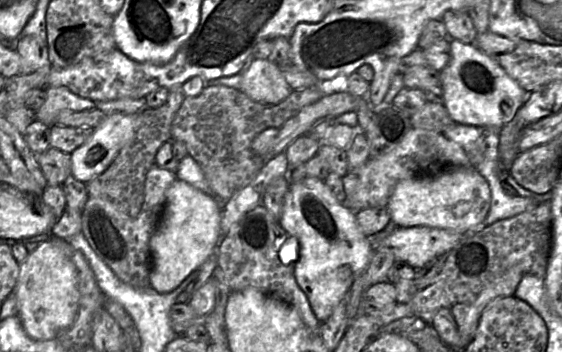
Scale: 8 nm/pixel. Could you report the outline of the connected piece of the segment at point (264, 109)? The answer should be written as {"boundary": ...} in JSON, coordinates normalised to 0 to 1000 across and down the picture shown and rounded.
{"boundary":[[[367,244],[351,273],[327,278],[306,349],[304,403],[317,398],[329,406],[335,440],[359,480],[374,537],[399,577],[440,528],[484,449],[450,429],[452,392],[477,364],[498,364],[541,304],[562,293],[578,270],[564,247],[528,253],[493,295],[470,295],[423,253]]]}

